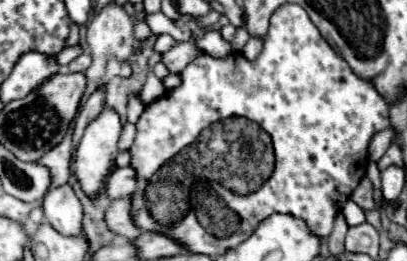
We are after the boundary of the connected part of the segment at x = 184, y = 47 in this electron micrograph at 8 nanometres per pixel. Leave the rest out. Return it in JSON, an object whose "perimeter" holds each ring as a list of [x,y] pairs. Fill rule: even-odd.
{"perimeter":[[[179,43],[179,45],[175,45],[171,51],[167,51],[165,55],[163,55],[163,63],[167,65],[167,69],[171,71],[171,73],[181,73],[183,71],[183,67],[187,65],[187,63],[191,63],[191,59],[199,53],[201,49],[195,45],[195,43]]]}

